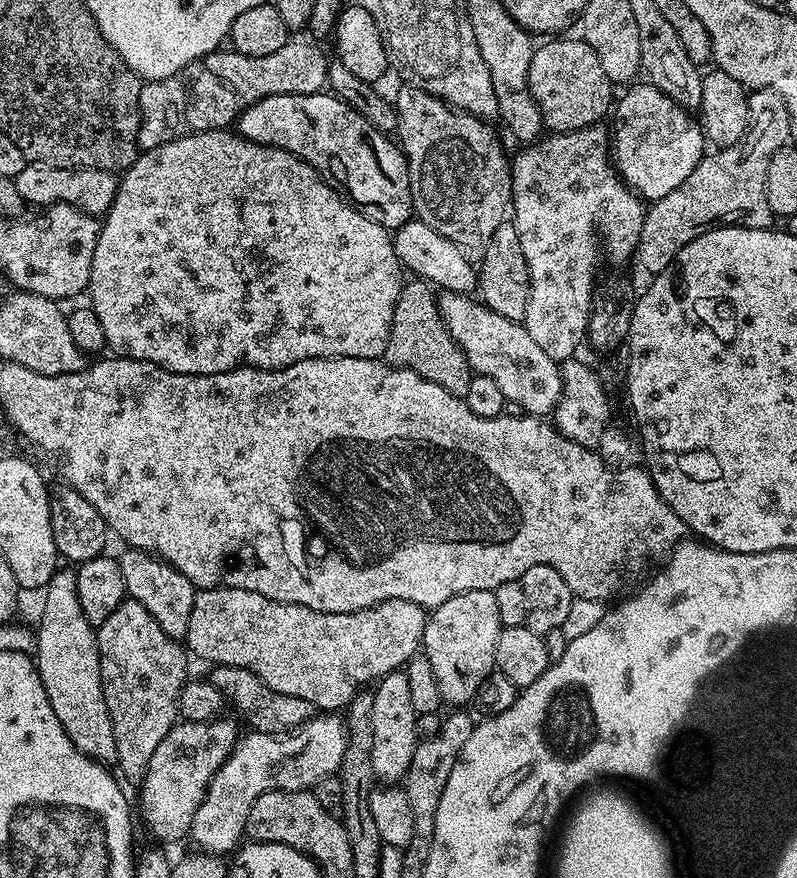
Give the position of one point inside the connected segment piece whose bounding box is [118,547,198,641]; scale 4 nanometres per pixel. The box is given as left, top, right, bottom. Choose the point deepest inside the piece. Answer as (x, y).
(164, 590)

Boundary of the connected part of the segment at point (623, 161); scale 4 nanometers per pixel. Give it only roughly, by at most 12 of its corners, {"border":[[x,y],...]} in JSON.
{"border":[[653,84],[610,116],[612,162],[637,196],[678,190],[704,129]]}

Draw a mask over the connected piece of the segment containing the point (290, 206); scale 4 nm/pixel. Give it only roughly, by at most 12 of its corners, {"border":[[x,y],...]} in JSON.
{"border":[[212,128],[141,151],[86,289],[178,374],[379,360],[393,233]]}

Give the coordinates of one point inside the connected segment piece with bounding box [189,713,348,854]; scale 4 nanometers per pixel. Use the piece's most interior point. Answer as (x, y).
(293, 761)

